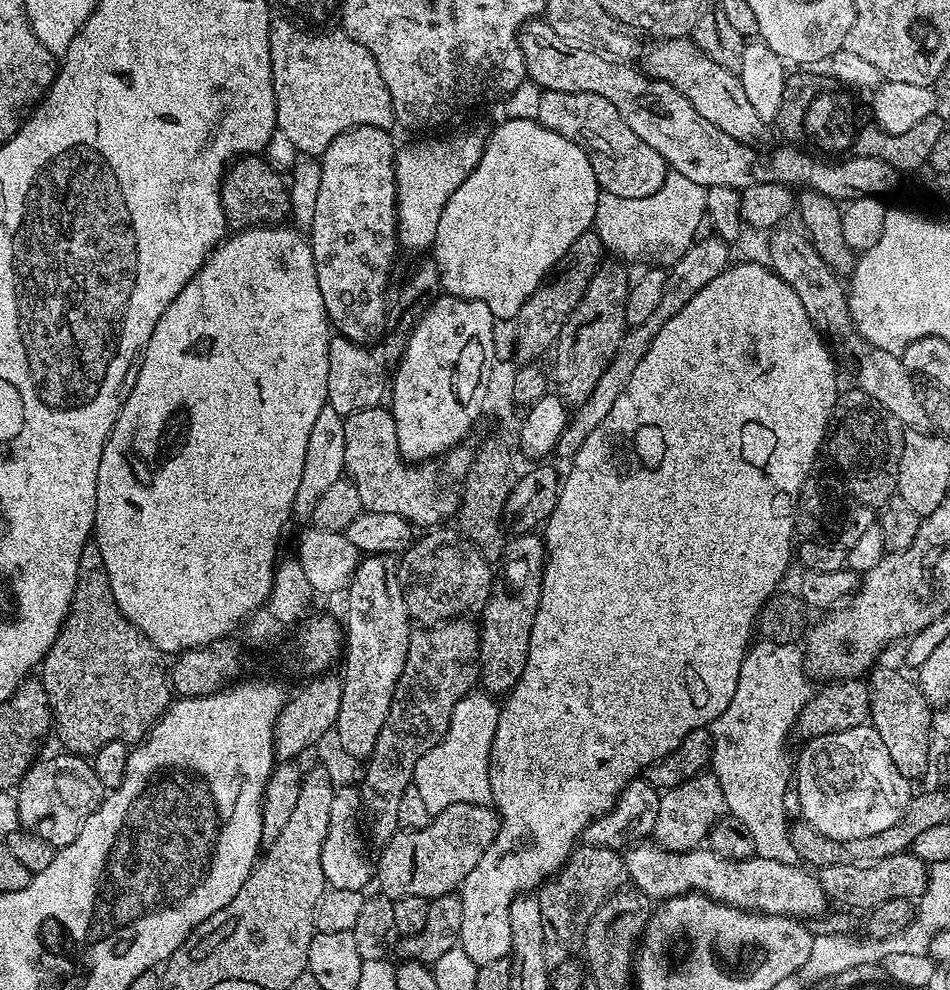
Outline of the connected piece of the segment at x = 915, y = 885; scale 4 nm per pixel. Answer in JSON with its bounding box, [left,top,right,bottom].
[818,851,930,910]

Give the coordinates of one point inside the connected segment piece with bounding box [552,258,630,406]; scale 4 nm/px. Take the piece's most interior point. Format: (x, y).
(587, 343)

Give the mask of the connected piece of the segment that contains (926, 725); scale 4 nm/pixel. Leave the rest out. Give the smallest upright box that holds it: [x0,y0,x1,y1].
[868,665,932,780]

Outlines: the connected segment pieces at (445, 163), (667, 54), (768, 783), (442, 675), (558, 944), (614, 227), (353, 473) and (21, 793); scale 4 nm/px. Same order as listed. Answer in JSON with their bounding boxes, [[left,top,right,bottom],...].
[[396,132,484,253],[642,38,769,145],[710,639,814,864],[359,618,480,846],[538,843,628,965],[593,170,706,266],[345,406,473,530],[16,753,106,850]]

